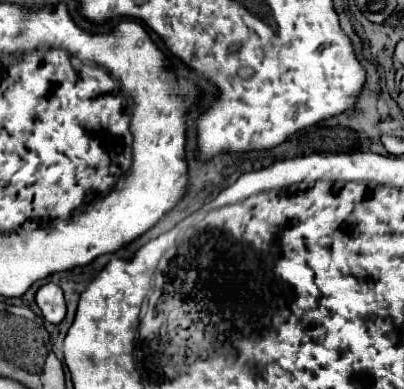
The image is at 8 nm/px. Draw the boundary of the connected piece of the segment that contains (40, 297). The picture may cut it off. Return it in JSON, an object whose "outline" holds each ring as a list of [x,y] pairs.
{"outline":[[[49,282],[47,286],[41,286],[35,294],[35,302],[41,308],[45,320],[59,324],[65,318],[65,300],[61,298],[61,288],[57,288],[57,284]]]}

